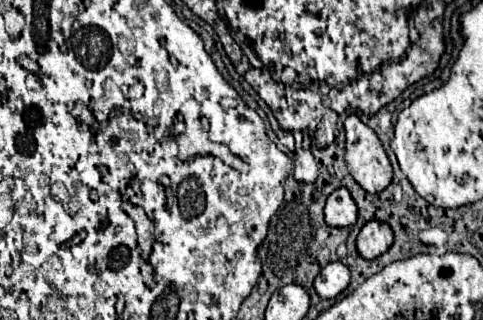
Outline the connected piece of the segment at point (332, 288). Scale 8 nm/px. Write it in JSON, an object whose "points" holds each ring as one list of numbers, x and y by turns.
{"points":[[330,262,314,280,314,288,320,298,336,298,350,284,350,270,342,262]]}

